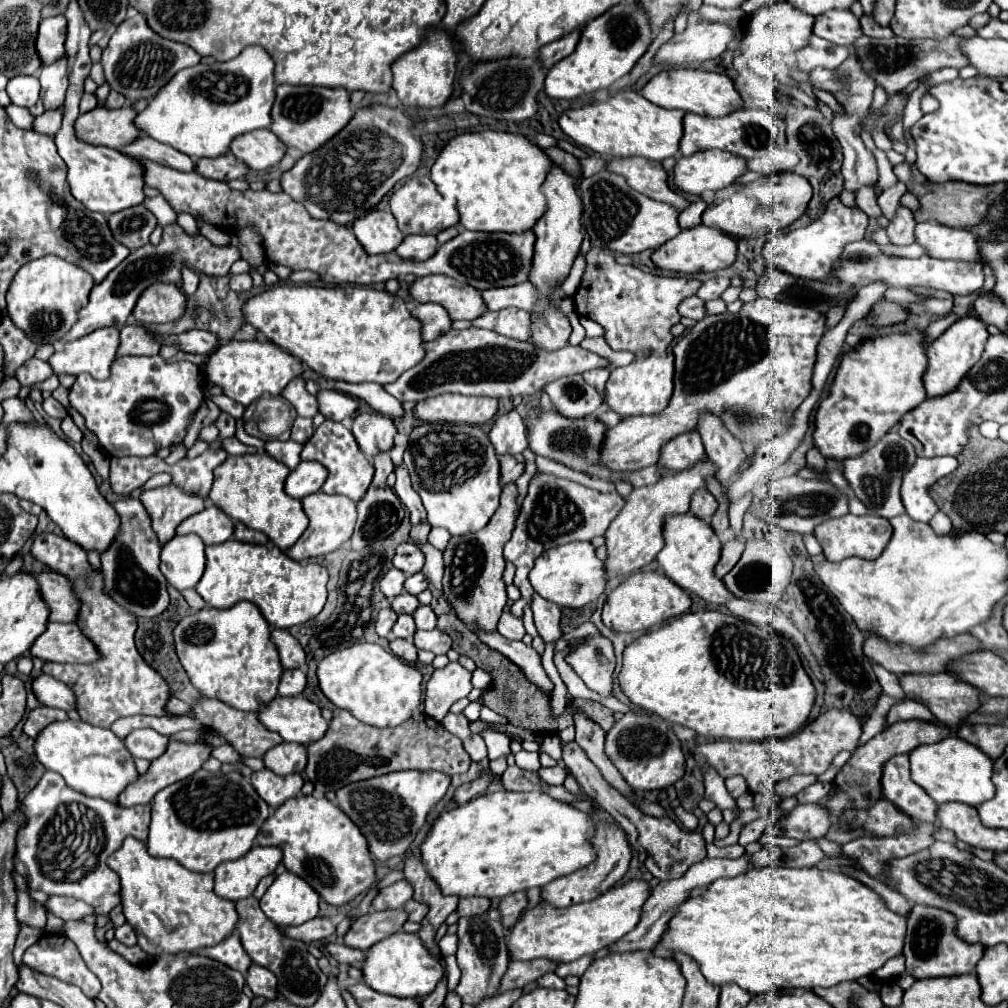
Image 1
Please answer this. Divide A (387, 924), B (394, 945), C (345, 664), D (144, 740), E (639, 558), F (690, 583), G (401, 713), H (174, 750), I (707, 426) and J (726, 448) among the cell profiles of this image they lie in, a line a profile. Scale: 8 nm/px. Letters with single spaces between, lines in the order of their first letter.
A
B
C G
D
E
F
H
I J

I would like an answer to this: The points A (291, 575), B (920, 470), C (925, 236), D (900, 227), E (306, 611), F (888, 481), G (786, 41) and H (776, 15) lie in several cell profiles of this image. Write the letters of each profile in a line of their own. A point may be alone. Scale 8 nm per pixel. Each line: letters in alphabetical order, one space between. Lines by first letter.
A E
B
C
D
F
G H

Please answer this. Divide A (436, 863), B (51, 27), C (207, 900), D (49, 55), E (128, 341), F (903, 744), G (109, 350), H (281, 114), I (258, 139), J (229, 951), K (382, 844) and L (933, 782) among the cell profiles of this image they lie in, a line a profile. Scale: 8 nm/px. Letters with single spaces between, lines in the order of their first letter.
A
B D
C
E
F
G
H
I
J
K
L

